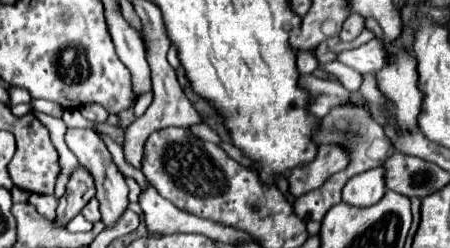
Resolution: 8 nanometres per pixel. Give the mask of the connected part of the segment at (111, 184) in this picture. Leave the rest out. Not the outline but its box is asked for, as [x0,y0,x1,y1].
[65,128,129,226]

